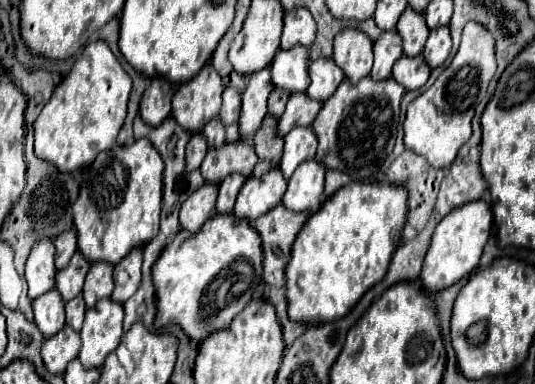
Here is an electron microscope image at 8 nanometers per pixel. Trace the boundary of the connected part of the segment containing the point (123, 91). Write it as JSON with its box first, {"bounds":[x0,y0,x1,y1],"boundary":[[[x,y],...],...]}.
{"bounds":[34,39,132,171],"boundary":[[[102,39],[90,43],[38,115],[34,123],[34,153],[58,169],[76,171],[90,165],[100,151],[114,145],[126,119],[130,91],[132,81],[112,55],[108,43]]]}

